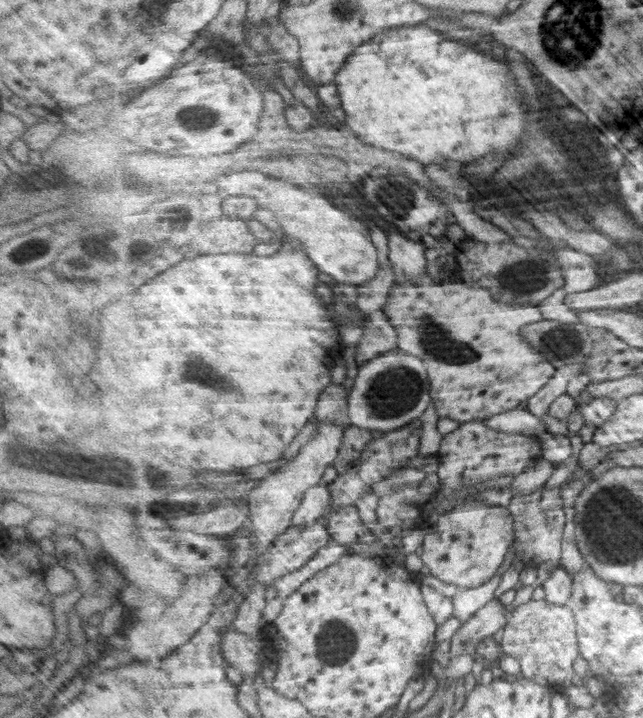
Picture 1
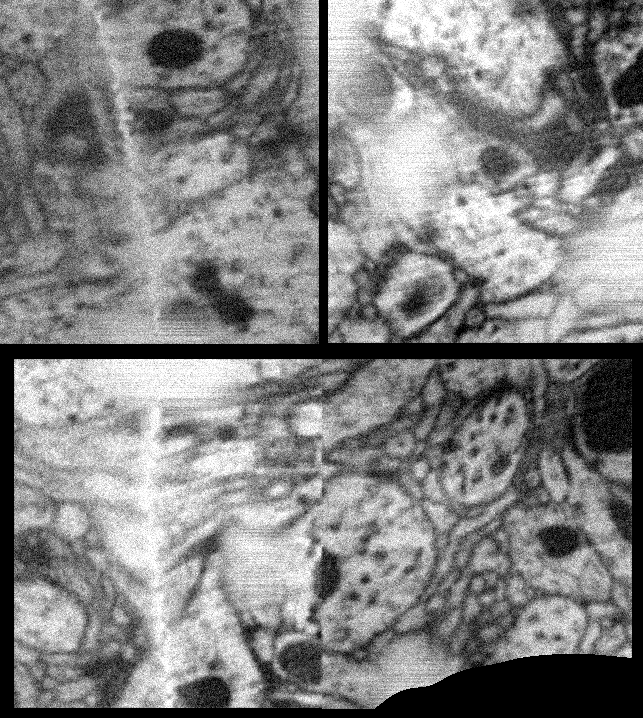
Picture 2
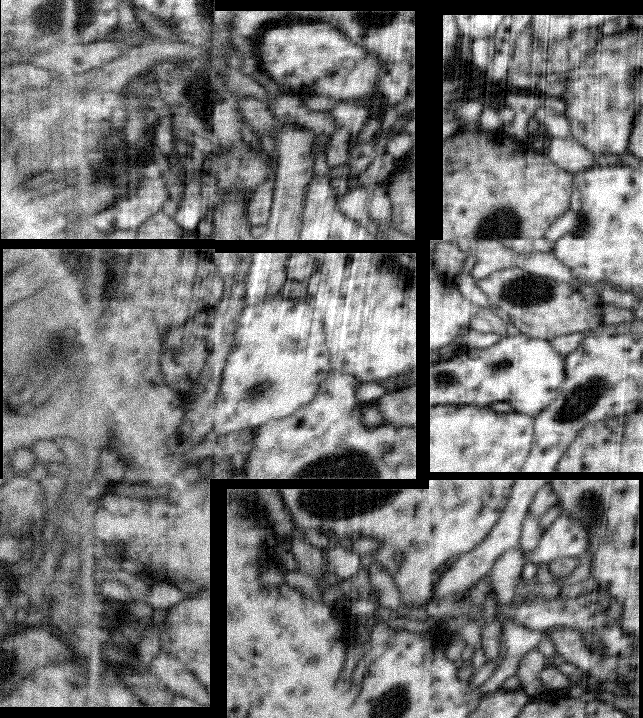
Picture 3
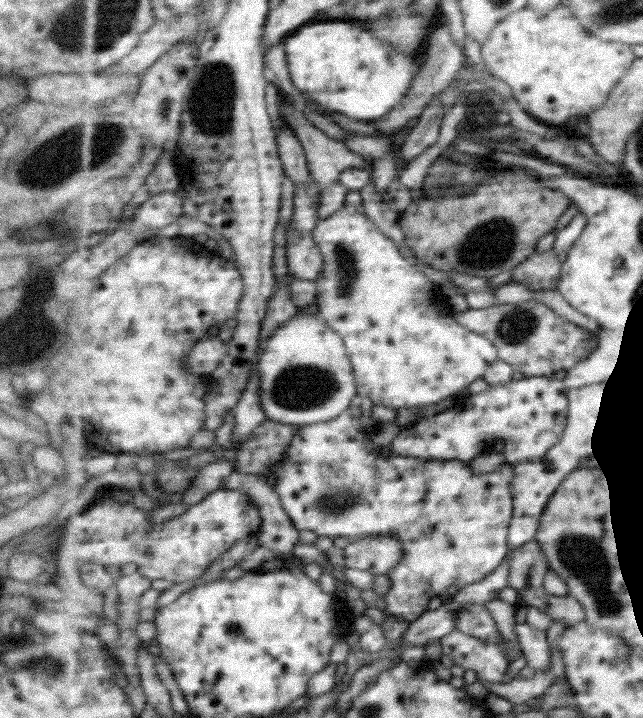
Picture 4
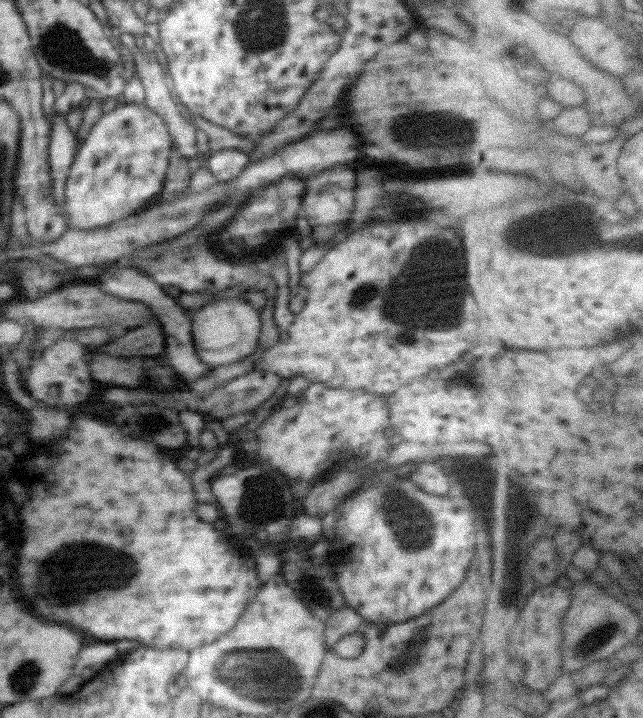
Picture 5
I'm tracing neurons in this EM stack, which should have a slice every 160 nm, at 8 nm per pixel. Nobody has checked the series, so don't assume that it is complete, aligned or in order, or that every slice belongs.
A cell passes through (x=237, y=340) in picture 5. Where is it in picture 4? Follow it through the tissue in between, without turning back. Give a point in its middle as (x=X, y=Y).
(x=307, y=378)

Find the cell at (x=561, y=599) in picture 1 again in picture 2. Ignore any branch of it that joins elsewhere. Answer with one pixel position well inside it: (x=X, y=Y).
(x=554, y=476)

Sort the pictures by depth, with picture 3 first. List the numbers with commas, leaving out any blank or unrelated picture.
3, 4, 1, 2, 5

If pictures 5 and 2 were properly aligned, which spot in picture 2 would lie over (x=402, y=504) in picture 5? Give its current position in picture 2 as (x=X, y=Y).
(x=208, y=74)

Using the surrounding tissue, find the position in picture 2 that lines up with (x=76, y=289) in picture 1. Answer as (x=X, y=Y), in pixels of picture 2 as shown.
(x=87, y=282)

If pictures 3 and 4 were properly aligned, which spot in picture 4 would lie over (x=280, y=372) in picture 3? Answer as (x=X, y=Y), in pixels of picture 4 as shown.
(x=308, y=378)

